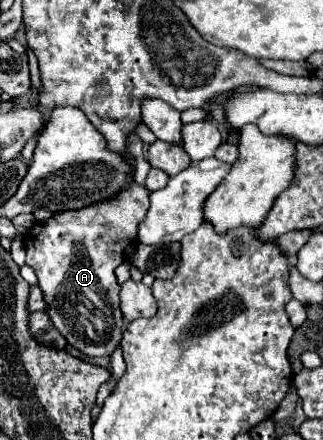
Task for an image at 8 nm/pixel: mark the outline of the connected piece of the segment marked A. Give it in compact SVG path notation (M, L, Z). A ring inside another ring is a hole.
M131 183L107 201L99 201L83 209L57 211L51 219L35 221L35 225L23 237L27 251L25 263L33 267L39 277L39 289L43 291L47 303L45 313L49 315L57 331L67 339L67 343L83 351L85 355L111 355L121 343L125 319L119 309L119 283L115 277L115 269L125 261L125 249L137 241L137 227L143 221L147 209L149 189L139 183Z

